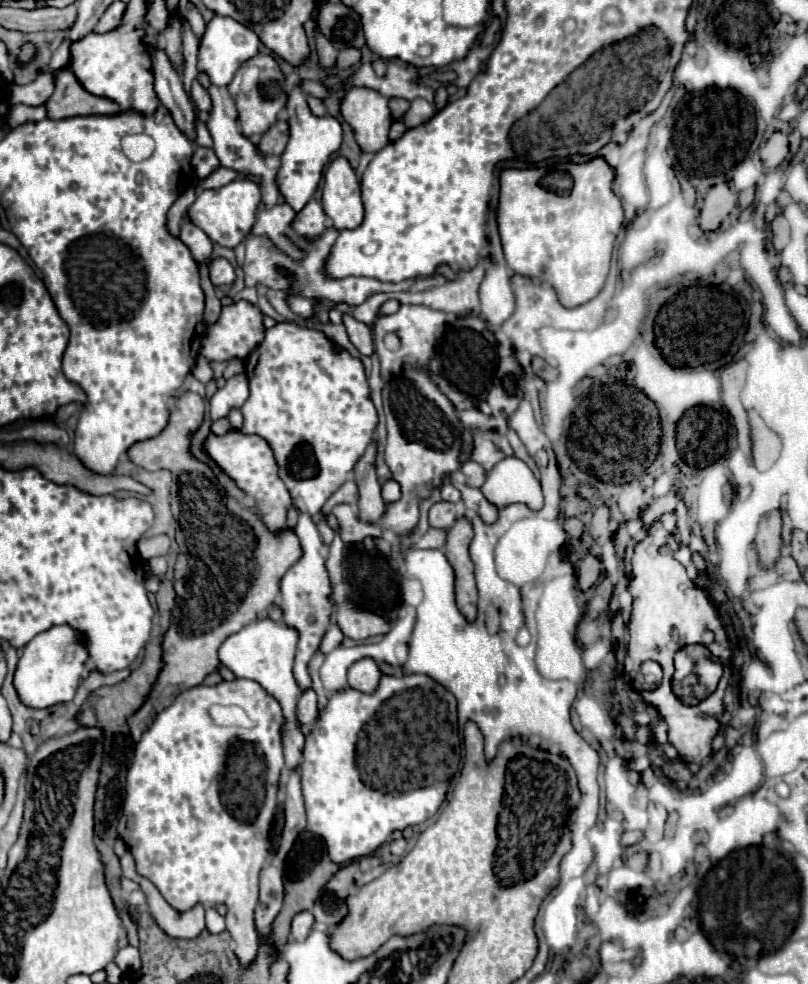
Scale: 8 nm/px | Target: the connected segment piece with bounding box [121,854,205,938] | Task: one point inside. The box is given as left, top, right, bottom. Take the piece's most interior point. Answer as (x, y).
(189, 924)

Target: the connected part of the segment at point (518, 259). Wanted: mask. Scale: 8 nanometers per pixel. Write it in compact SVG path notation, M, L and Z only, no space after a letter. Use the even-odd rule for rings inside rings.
M597 156L583 164L571 162L571 176L567 172L545 174L543 180L541 176L541 168L505 168L499 176L497 228L503 254L513 272L551 284L559 302L565 308L575 308L595 298L603 288L613 244L623 224L621 202L609 186L613 168Z

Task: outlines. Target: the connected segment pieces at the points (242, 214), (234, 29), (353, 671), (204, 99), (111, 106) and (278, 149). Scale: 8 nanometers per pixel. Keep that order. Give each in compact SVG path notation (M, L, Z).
M233 180L223 188L203 190L201 194L197 194L195 202L187 210L187 216L191 216L191 220L195 220L195 226L199 226L211 238L211 242L225 246L225 248L235 248L251 232L251 228L255 224L255 214L257 214L259 202L261 202L261 194L259 194L259 186L255 182Z
M213 16L213 20L205 26L205 32L199 42L197 50L197 70L205 72L211 78L211 84L215 86L227 86L233 80L233 74L237 68L253 58L259 52L259 38L253 30L245 28L243 24L235 22L233 18L227 16Z
M361 658L361 660L357 660L357 662L349 668L347 678L349 678L349 686L351 686L351 688L371 694L371 692L377 688L377 682L379 682L379 678L381 678L381 672L379 672L379 666L377 666L375 660L371 660L371 658Z
M193 80L193 84L191 84L191 102L195 104L195 108L199 108L199 112L209 112L211 110L209 94L197 80Z
M61 68L55 72L55 90L47 100L45 108L47 108L47 118L51 120L121 112L117 102L89 94L77 82L75 74L69 68Z
M279 120L275 122L263 136L261 136L261 142L257 144L259 152L263 156L279 156L285 146L287 146L287 138L289 138L289 126L285 120Z

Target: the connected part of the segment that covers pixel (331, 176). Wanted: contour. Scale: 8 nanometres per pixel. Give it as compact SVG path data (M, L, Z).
M335 158L325 168L323 210L333 220L333 228L357 228L363 222L363 202L357 176L345 158Z

